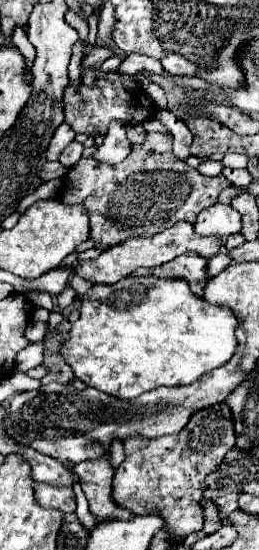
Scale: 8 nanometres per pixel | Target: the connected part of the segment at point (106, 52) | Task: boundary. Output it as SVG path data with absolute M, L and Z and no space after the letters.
M95 46L91 50L85 50L87 56L83 58L83 68L87 66L95 66L99 70L99 66L103 64L103 60L107 60L109 56L113 56L113 50L111 48L103 48L103 46Z

